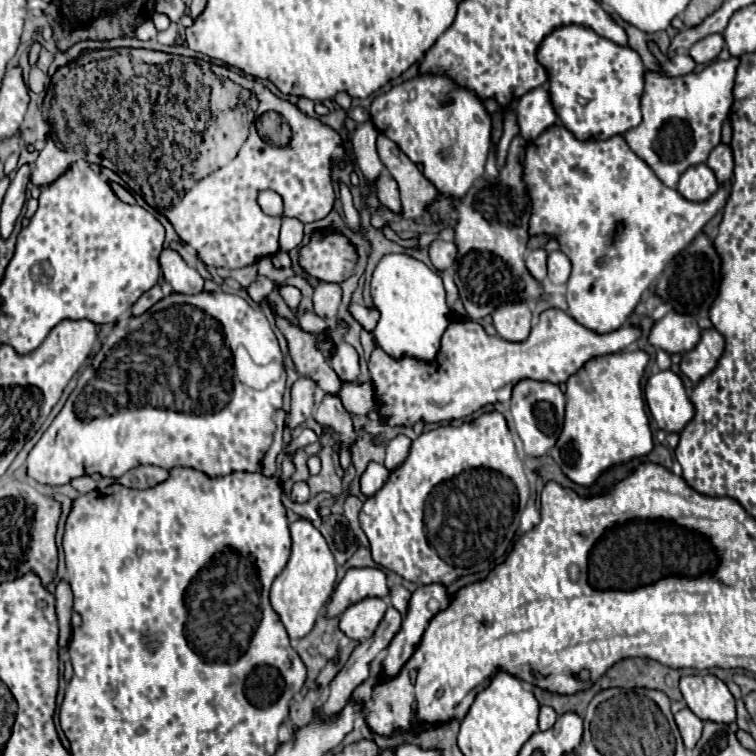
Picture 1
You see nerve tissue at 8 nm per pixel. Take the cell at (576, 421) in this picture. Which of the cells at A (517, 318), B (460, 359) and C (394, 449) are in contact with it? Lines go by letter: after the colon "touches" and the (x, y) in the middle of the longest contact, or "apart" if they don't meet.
A: apart
B: touches (592, 358)
C: apart

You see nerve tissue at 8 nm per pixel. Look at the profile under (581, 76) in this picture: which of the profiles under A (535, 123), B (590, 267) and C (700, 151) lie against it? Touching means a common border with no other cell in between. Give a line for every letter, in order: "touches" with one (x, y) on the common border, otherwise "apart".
A: touches (551, 104)
B: touches (588, 138)
C: touches (640, 105)

